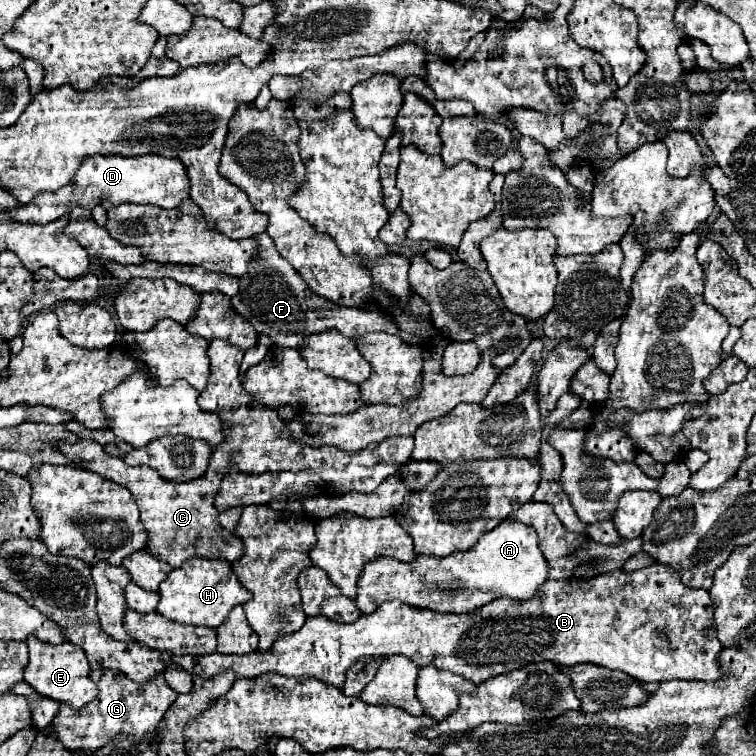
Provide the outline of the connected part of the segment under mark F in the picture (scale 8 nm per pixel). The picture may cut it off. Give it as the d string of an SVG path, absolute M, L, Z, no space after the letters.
M266 232L254 236L260 244L258 256L250 262L248 274L242 276L240 292L232 298L232 308L250 320L258 334L270 338L274 346L280 348L298 348L302 344L302 334L314 334L324 330L338 330L346 338L362 338L364 332L388 332L398 334L398 326L392 318L376 312L376 310L360 310L360 308L344 308L322 296L310 292L304 280L294 272L288 260L284 260L274 248L274 240Z

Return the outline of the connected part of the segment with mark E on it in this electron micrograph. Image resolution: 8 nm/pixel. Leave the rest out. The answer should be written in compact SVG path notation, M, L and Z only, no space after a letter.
M30 636L26 640L28 644L28 652L30 652L30 660L26 664L26 672L24 672L24 680L42 696L66 702L74 708L82 708L84 704L88 704L90 700L94 700L98 696L98 686L90 680L90 664L86 660L86 654L82 652L82 648L64 642L64 644L50 644L50 642L42 642L36 636Z

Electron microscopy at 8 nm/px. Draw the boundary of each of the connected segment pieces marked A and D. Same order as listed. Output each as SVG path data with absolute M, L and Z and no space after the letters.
M502 520L494 530L484 532L474 548L450 556L416 556L412 562L378 558L366 564L358 582L356 604L370 614L386 600L400 600L434 612L466 614L500 596L530 600L538 586L548 580L548 562L538 546L536 530L518 520Z
M144 154L134 158L92 156L90 160L82 162L72 182L76 184L76 190L70 188L68 184L66 188L60 188L54 194L44 192L42 196L38 196L38 200L32 200L30 204L12 210L10 216L16 218L18 222L48 224L60 218L64 212L72 210L74 206L84 206L92 210L96 204L100 204L104 210L108 210L110 206L118 206L122 202L134 202L134 204L156 204L162 208L178 208L184 200L190 198L190 180L182 160L164 158L158 154Z

